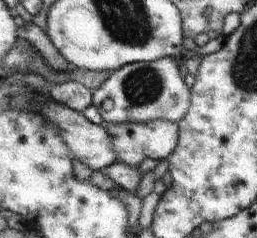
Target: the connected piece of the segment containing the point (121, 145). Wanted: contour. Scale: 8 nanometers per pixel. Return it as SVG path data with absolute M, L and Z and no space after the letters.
M168 120L126 122L105 129L113 142L117 161L131 168L143 159L168 160L178 146L180 135L177 123Z

